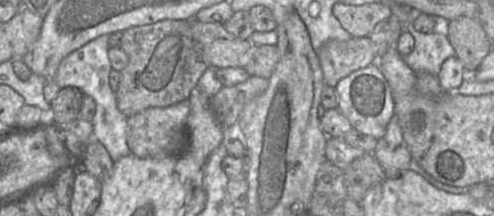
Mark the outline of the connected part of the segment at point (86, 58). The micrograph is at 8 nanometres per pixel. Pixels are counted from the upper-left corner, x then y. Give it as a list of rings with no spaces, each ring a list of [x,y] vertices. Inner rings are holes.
[[[109,34],[102,35],[95,40],[87,43],[83,47],[75,50],[66,56],[60,63],[58,70],[54,76],[54,81],[60,88],[74,87],[81,90],[85,96],[90,96],[96,103],[96,114],[92,121],[93,124],[93,139],[100,142],[110,154],[113,162],[121,157],[131,154],[127,143],[127,125],[128,117],[126,117],[117,107],[116,93],[110,87],[110,73],[112,66],[108,57],[109,51]]]

